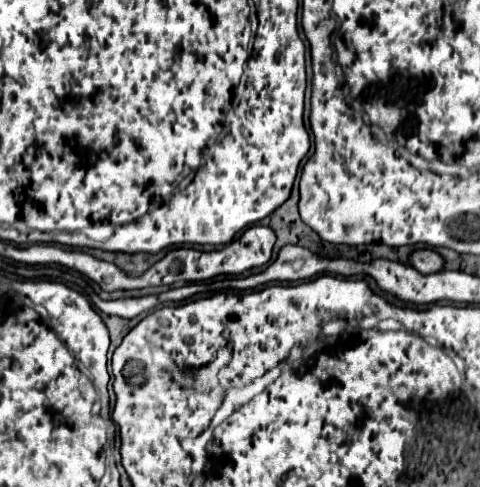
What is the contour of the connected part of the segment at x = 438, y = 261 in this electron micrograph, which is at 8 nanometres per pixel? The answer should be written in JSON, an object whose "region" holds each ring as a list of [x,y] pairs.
{"region":[[[430,248],[414,250],[408,260],[410,260],[410,266],[416,268],[418,272],[422,272],[422,274],[438,272],[438,270],[442,270],[442,264],[444,264],[444,260],[434,250],[430,250]]]}

